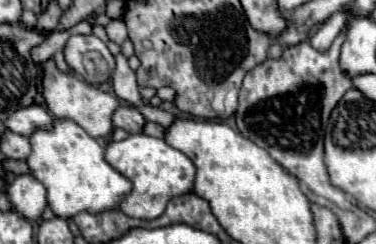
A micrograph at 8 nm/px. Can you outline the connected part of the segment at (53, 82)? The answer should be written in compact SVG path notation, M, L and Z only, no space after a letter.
M53 59L47 61L45 65L45 75L43 75L43 97L47 101L49 111L53 113L53 117L57 119L71 119L75 121L79 127L83 127L91 137L99 139L99 137L107 137L113 131L113 113L115 109L121 105L119 99L115 95L109 95L105 91L99 91L93 85L87 85L85 81L81 81L75 75L65 75L61 73Z

